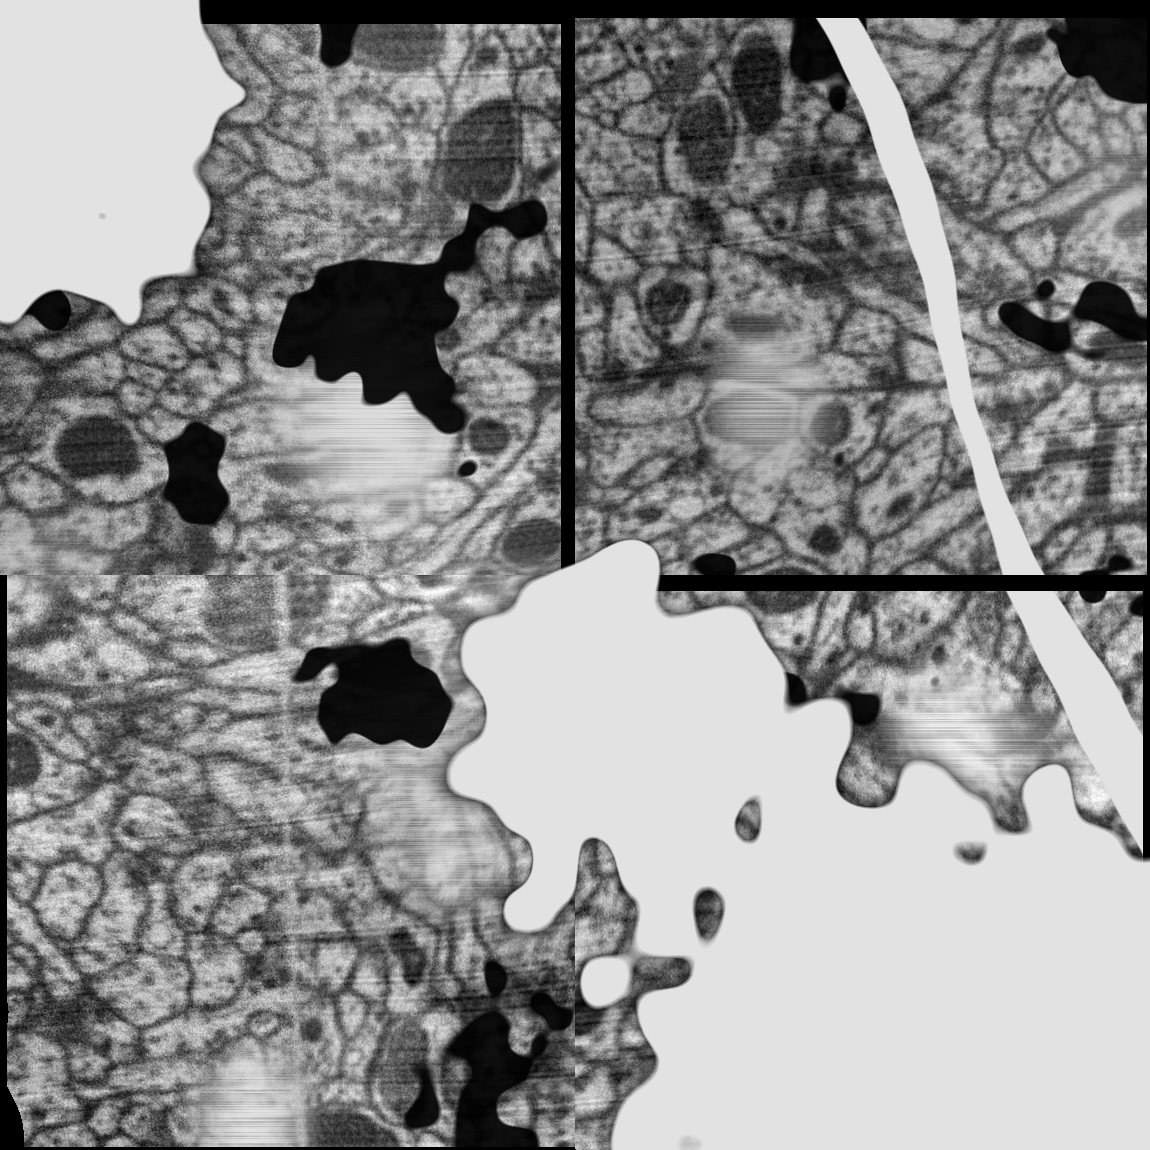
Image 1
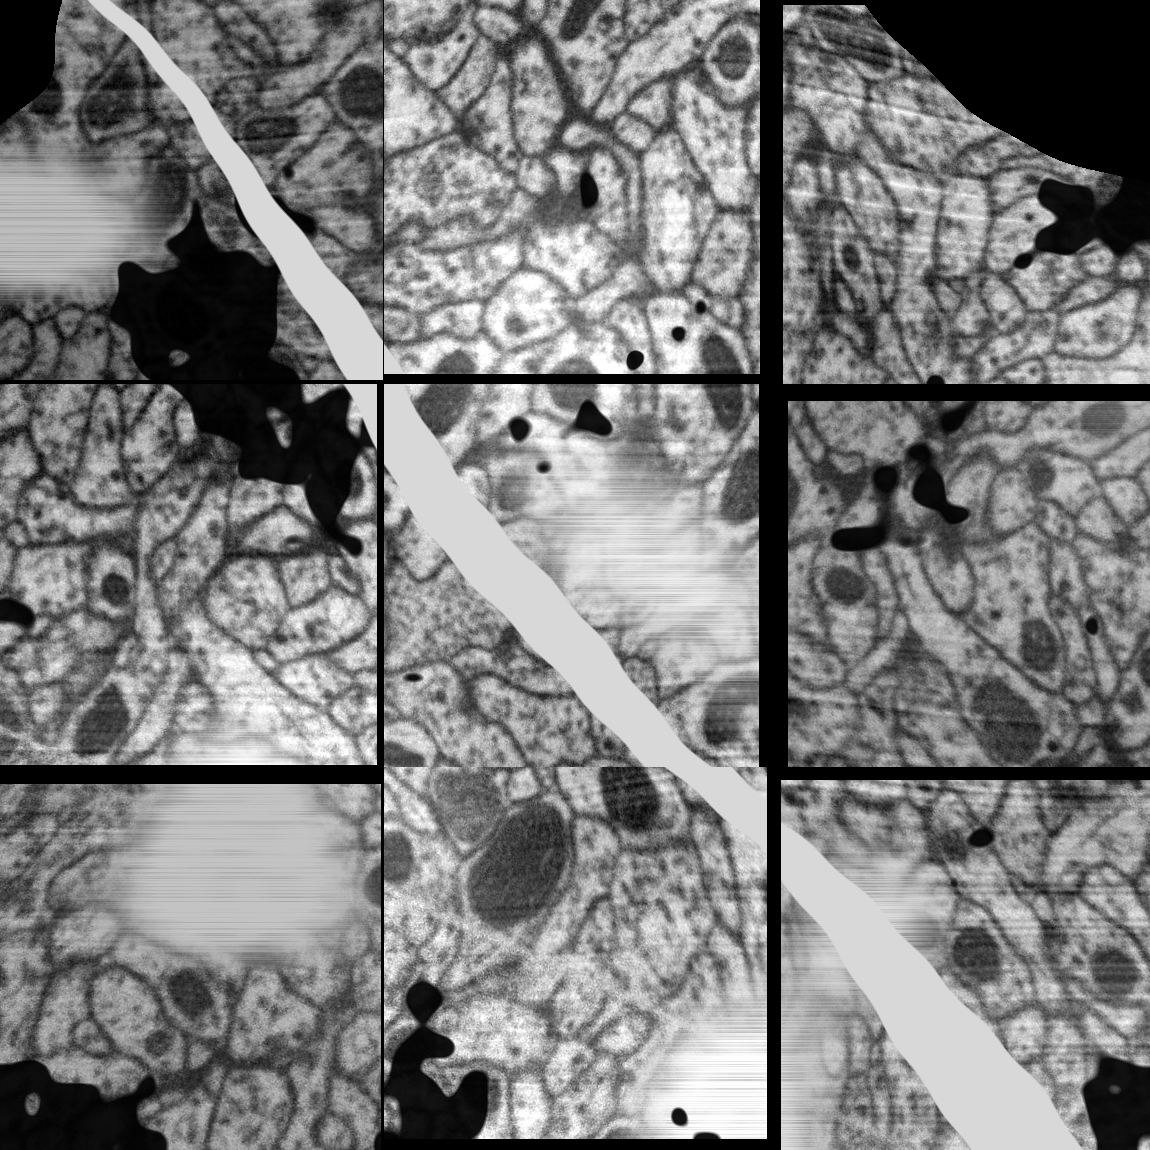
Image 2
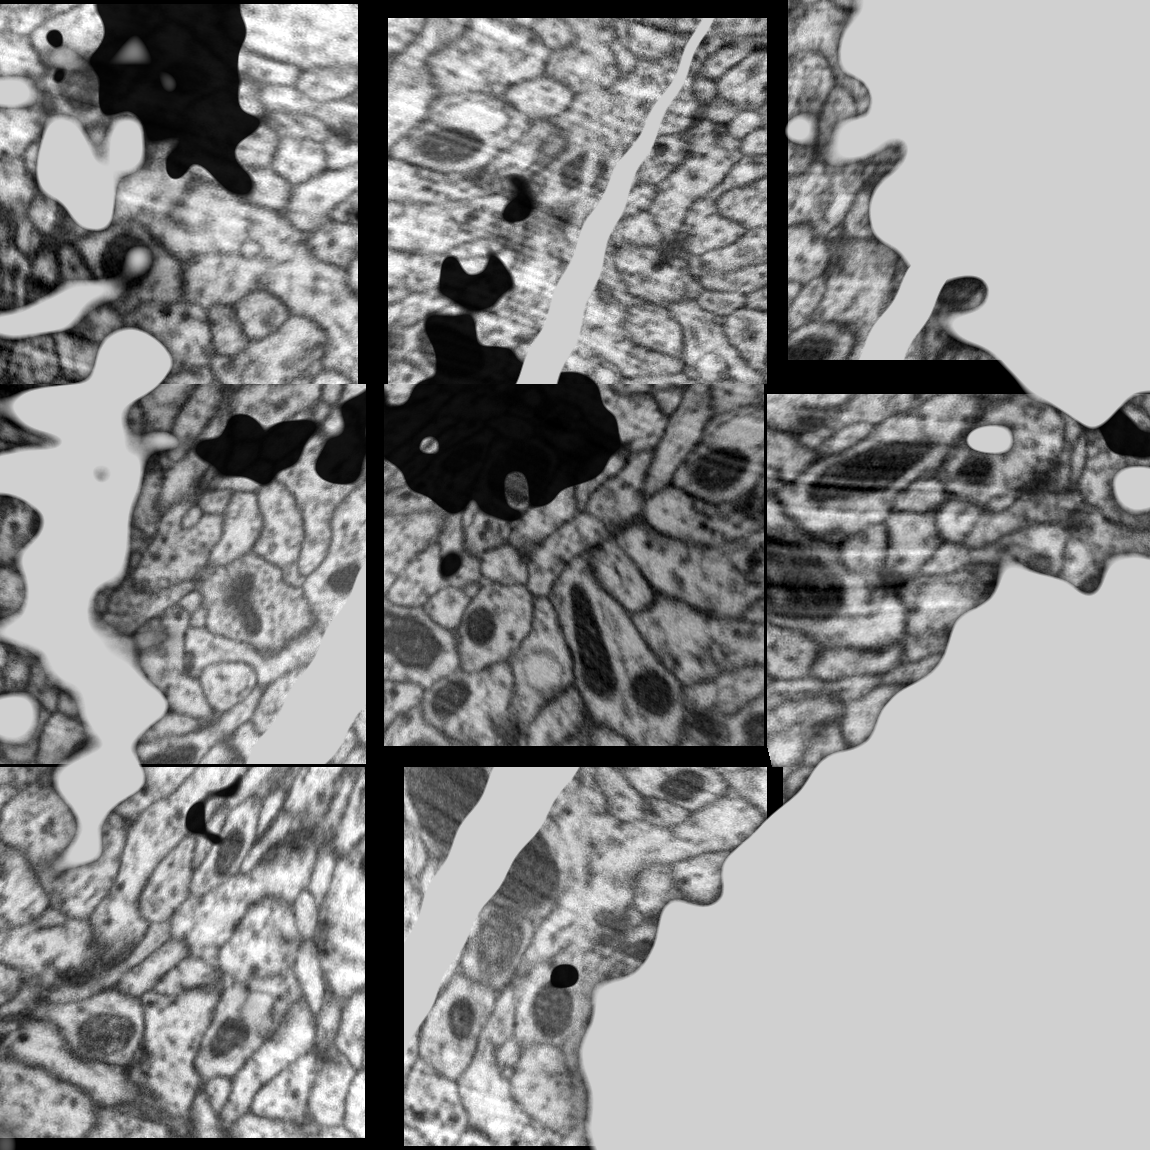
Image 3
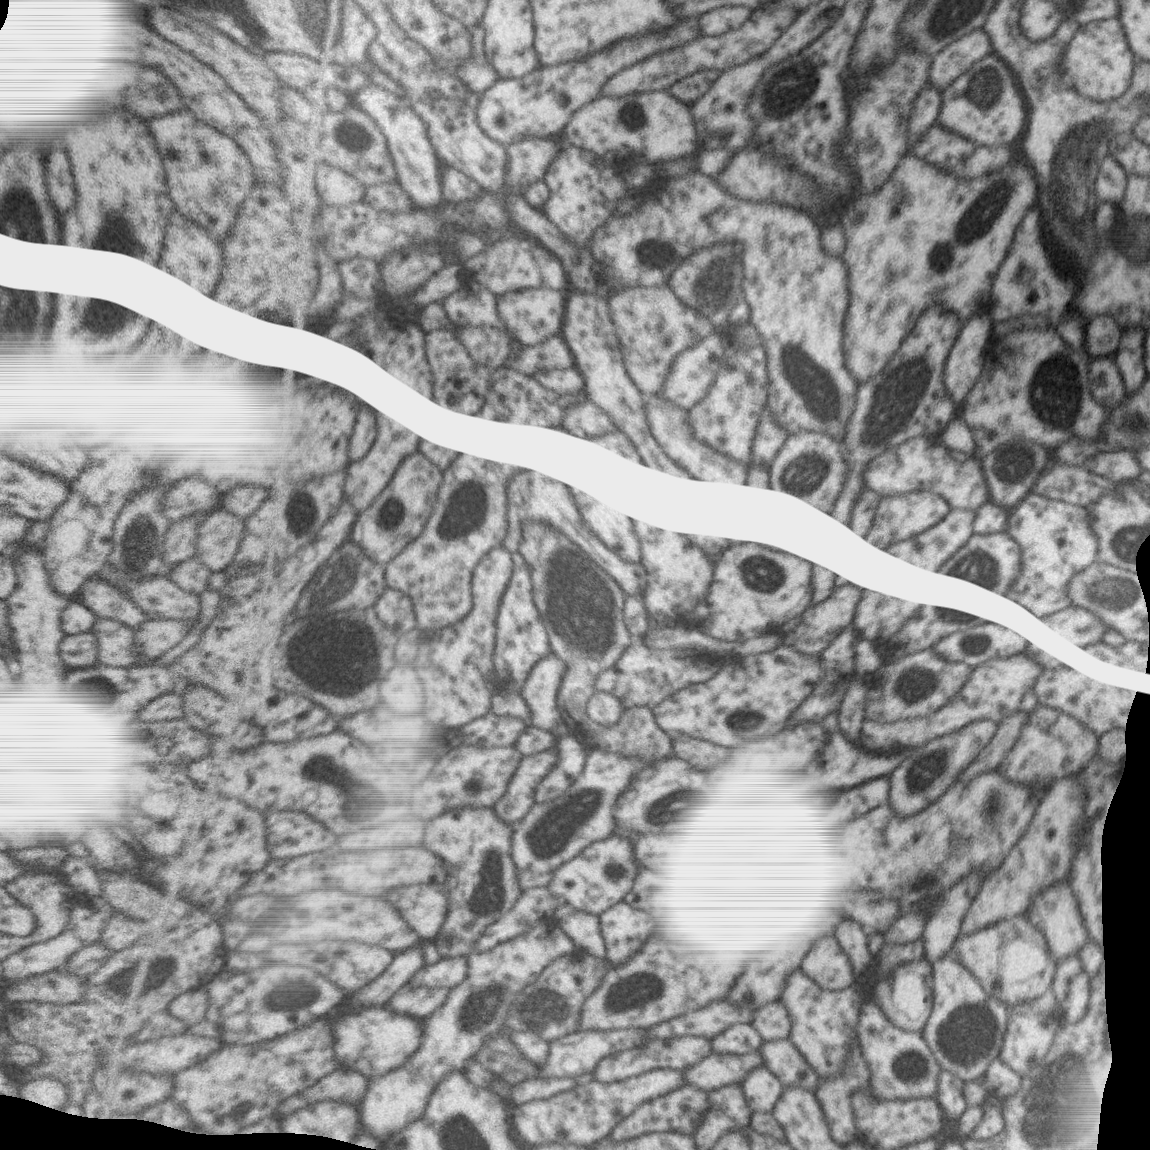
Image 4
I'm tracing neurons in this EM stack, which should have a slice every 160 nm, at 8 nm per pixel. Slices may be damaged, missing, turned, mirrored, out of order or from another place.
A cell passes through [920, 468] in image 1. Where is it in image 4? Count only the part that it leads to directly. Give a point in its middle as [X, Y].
[750, 700]

